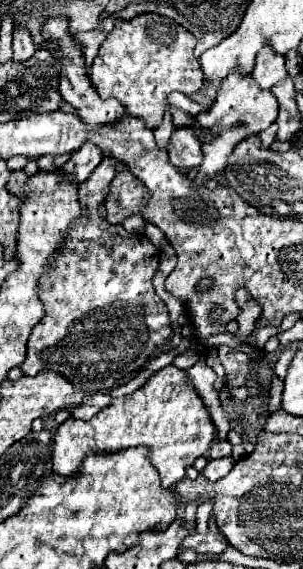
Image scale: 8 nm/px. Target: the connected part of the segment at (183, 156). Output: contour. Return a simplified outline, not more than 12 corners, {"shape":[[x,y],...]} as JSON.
{"shape":[[193,127],[173,131],[169,161],[193,169],[203,161]]}

